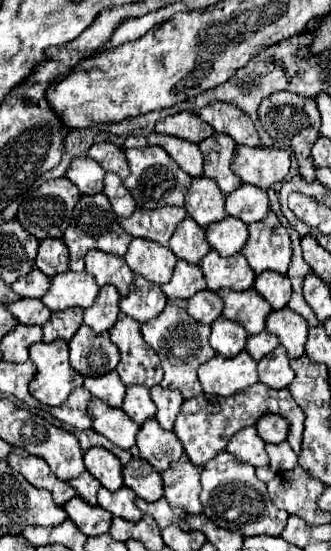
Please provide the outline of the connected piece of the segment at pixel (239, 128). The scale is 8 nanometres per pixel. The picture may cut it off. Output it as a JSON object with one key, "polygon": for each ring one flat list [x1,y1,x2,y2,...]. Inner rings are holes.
{"polygon":[[210,103,210,105,202,107,198,111,198,115,216,133,230,135,238,145,256,147,258,141,260,141,252,119,232,103]]}

